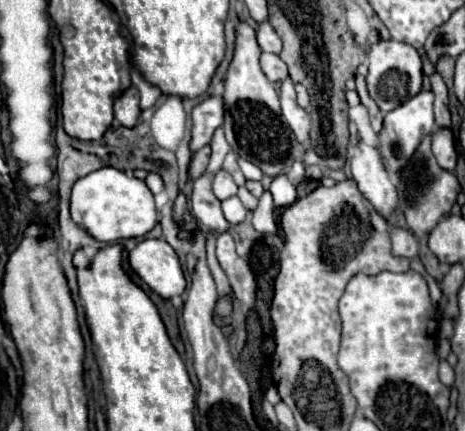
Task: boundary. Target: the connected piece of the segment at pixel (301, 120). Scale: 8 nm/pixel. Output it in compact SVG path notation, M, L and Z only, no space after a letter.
M287 76L281 82L281 108L283 108L283 116L285 116L287 124L295 132L297 140L299 142L305 142L307 140L307 134L309 134L309 116L297 104L297 98L295 98L295 82L291 80L291 76Z

